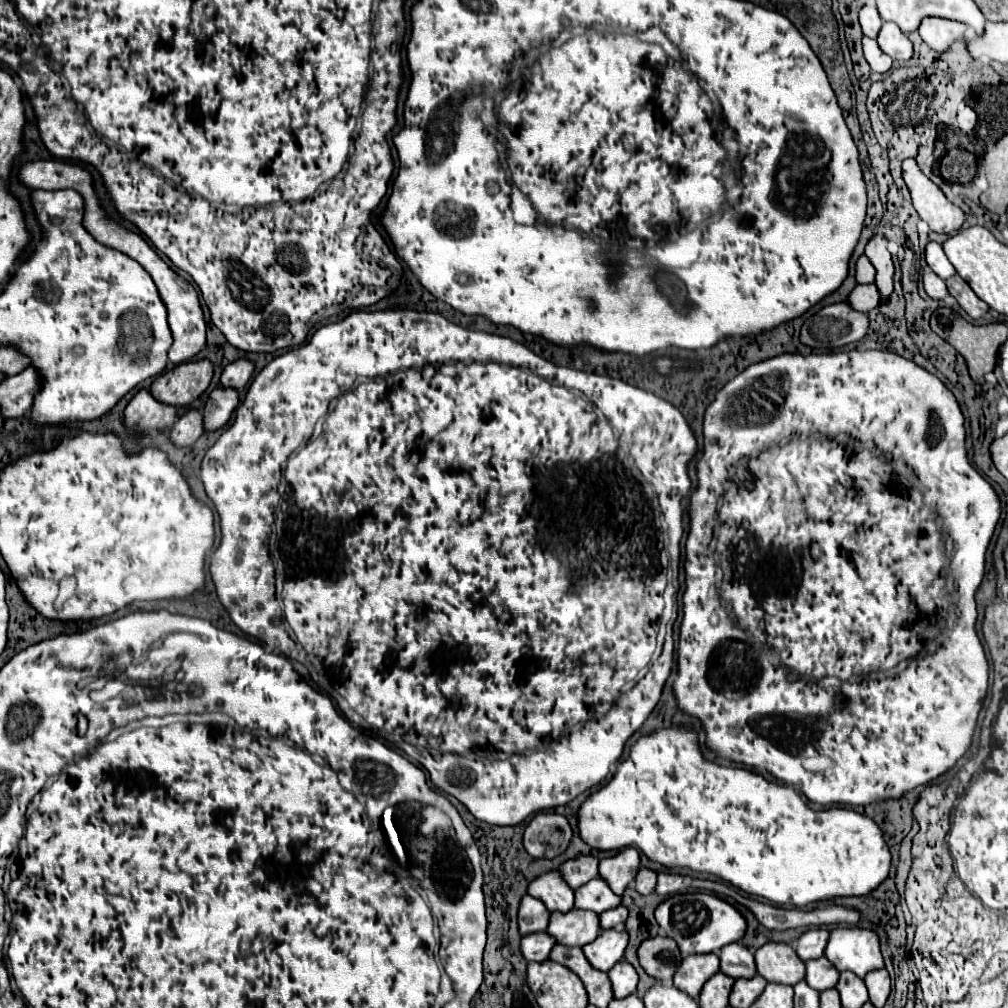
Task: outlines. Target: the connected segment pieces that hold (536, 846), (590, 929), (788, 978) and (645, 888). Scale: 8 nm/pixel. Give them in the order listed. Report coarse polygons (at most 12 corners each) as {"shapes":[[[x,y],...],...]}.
{"shapes":[[[556,813],[536,815],[524,831],[532,857],[566,851],[572,829]],[[552,913],[546,933],[566,947],[598,937],[598,915]],[[786,943],[754,953],[756,973],[768,983],[796,985],[804,963]],[[640,869],[634,879],[634,889],[640,895],[654,891],[656,873]]]}

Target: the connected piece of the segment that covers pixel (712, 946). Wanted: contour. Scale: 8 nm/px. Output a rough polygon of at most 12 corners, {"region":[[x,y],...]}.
{"region":[[708,893],[662,901],[656,921],[682,953],[740,941],[744,917]]}

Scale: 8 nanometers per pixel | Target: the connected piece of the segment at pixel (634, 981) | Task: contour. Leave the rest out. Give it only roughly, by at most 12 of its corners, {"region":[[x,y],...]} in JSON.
{"region":[[626,959],[608,971],[614,999],[632,995],[638,973]]}

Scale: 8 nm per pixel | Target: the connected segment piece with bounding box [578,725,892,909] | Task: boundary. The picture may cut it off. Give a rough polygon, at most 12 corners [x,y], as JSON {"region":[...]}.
{"region":[[642,735],[578,809],[634,847],[774,905],[866,897],[882,829]]}

